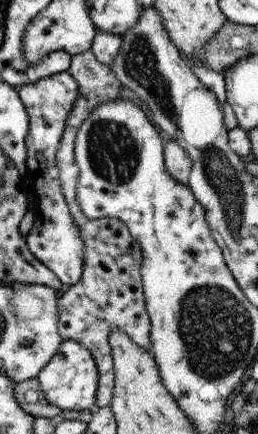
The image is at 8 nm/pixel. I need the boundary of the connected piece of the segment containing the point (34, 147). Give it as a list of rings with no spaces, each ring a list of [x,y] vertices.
[[[68,70],[17,88],[29,117],[25,177],[32,198],[31,208],[35,212],[32,229],[28,232],[25,242],[32,254],[63,283],[63,288],[76,284],[84,270],[82,233],[74,223],[66,199],[62,195],[57,166],[57,151],[66,127],[66,119],[70,117],[74,103],[79,98],[78,89],[80,86]]]

